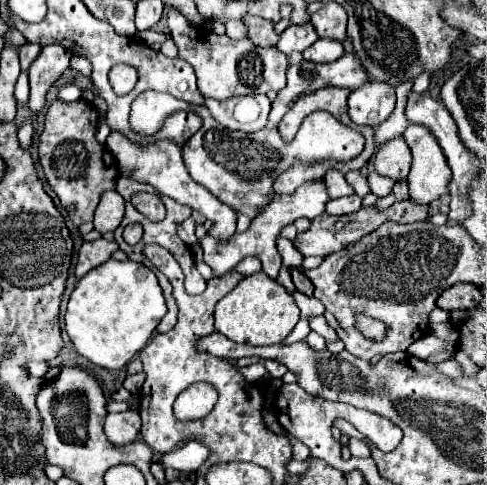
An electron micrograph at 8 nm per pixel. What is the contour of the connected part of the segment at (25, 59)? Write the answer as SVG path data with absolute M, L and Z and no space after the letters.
M26 43L19 50L21 71L27 71L32 62L37 58L42 46L37 43Z

